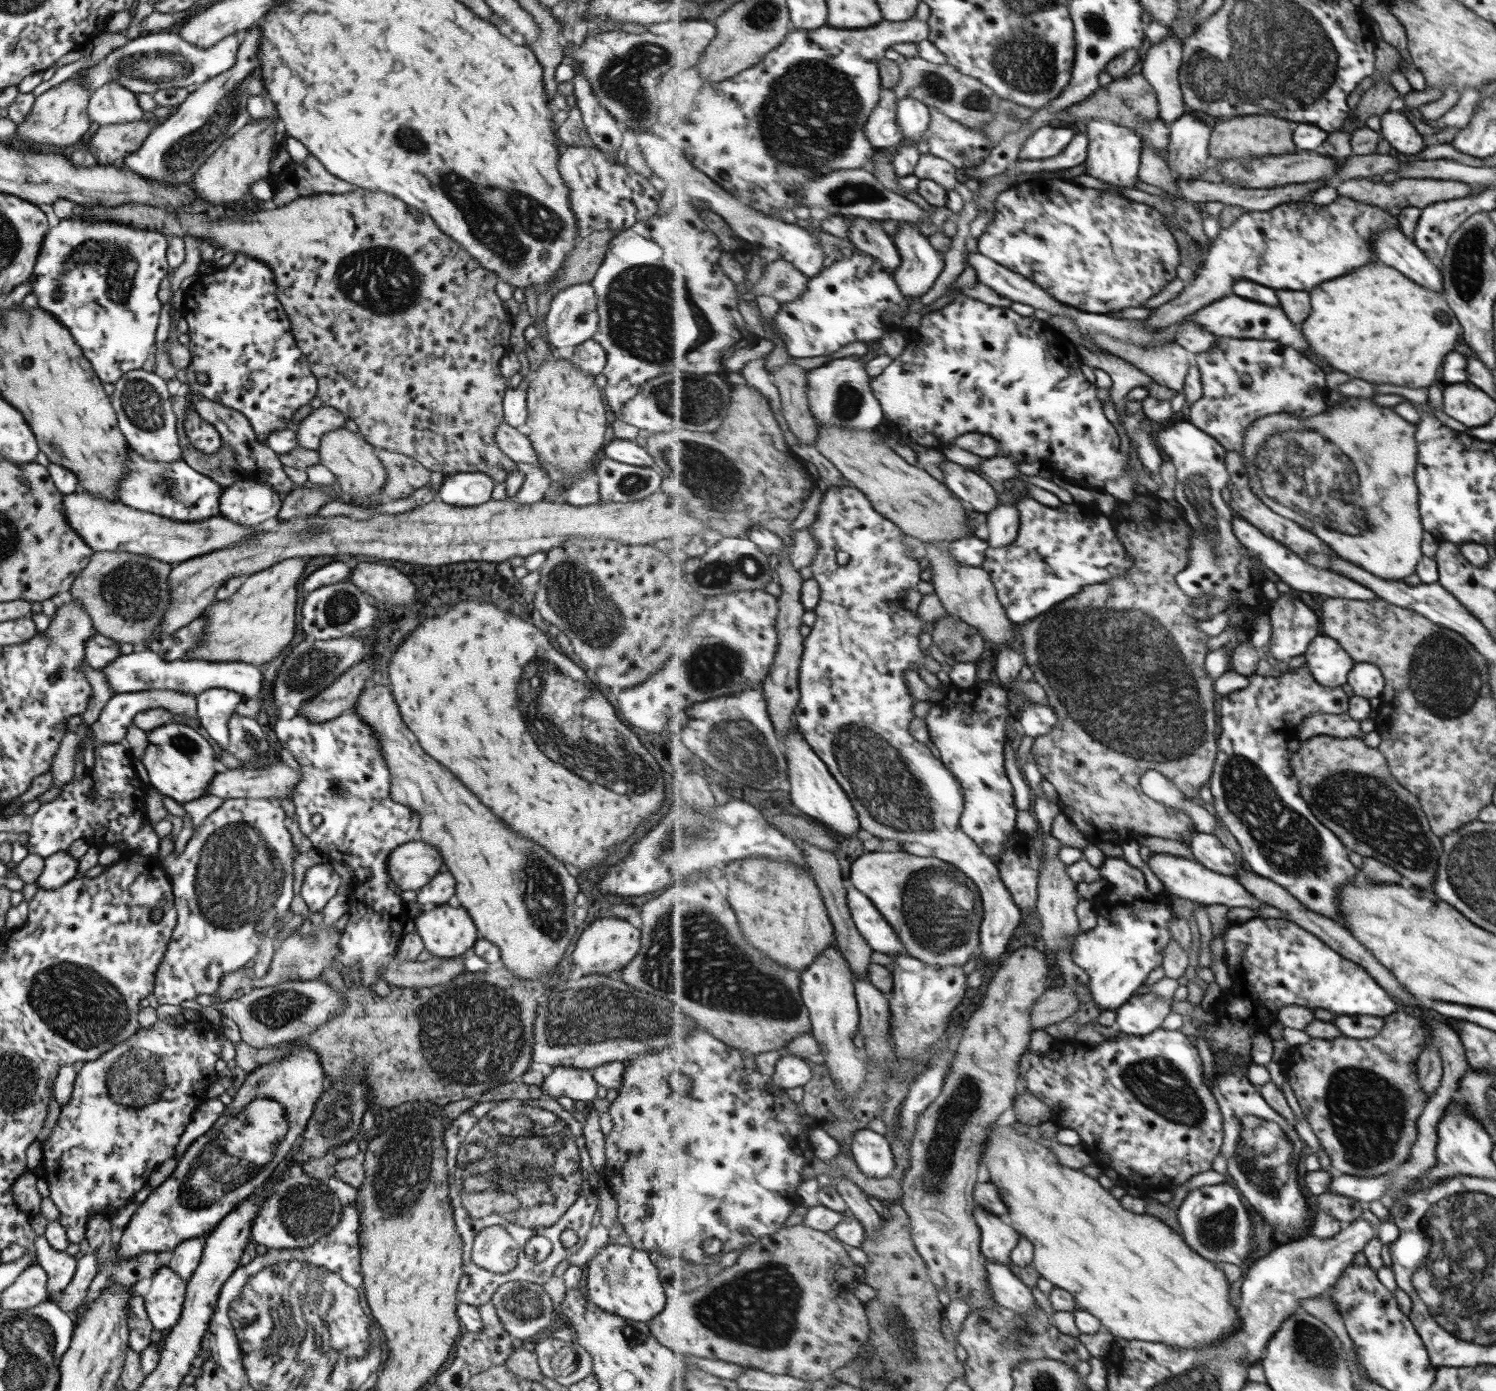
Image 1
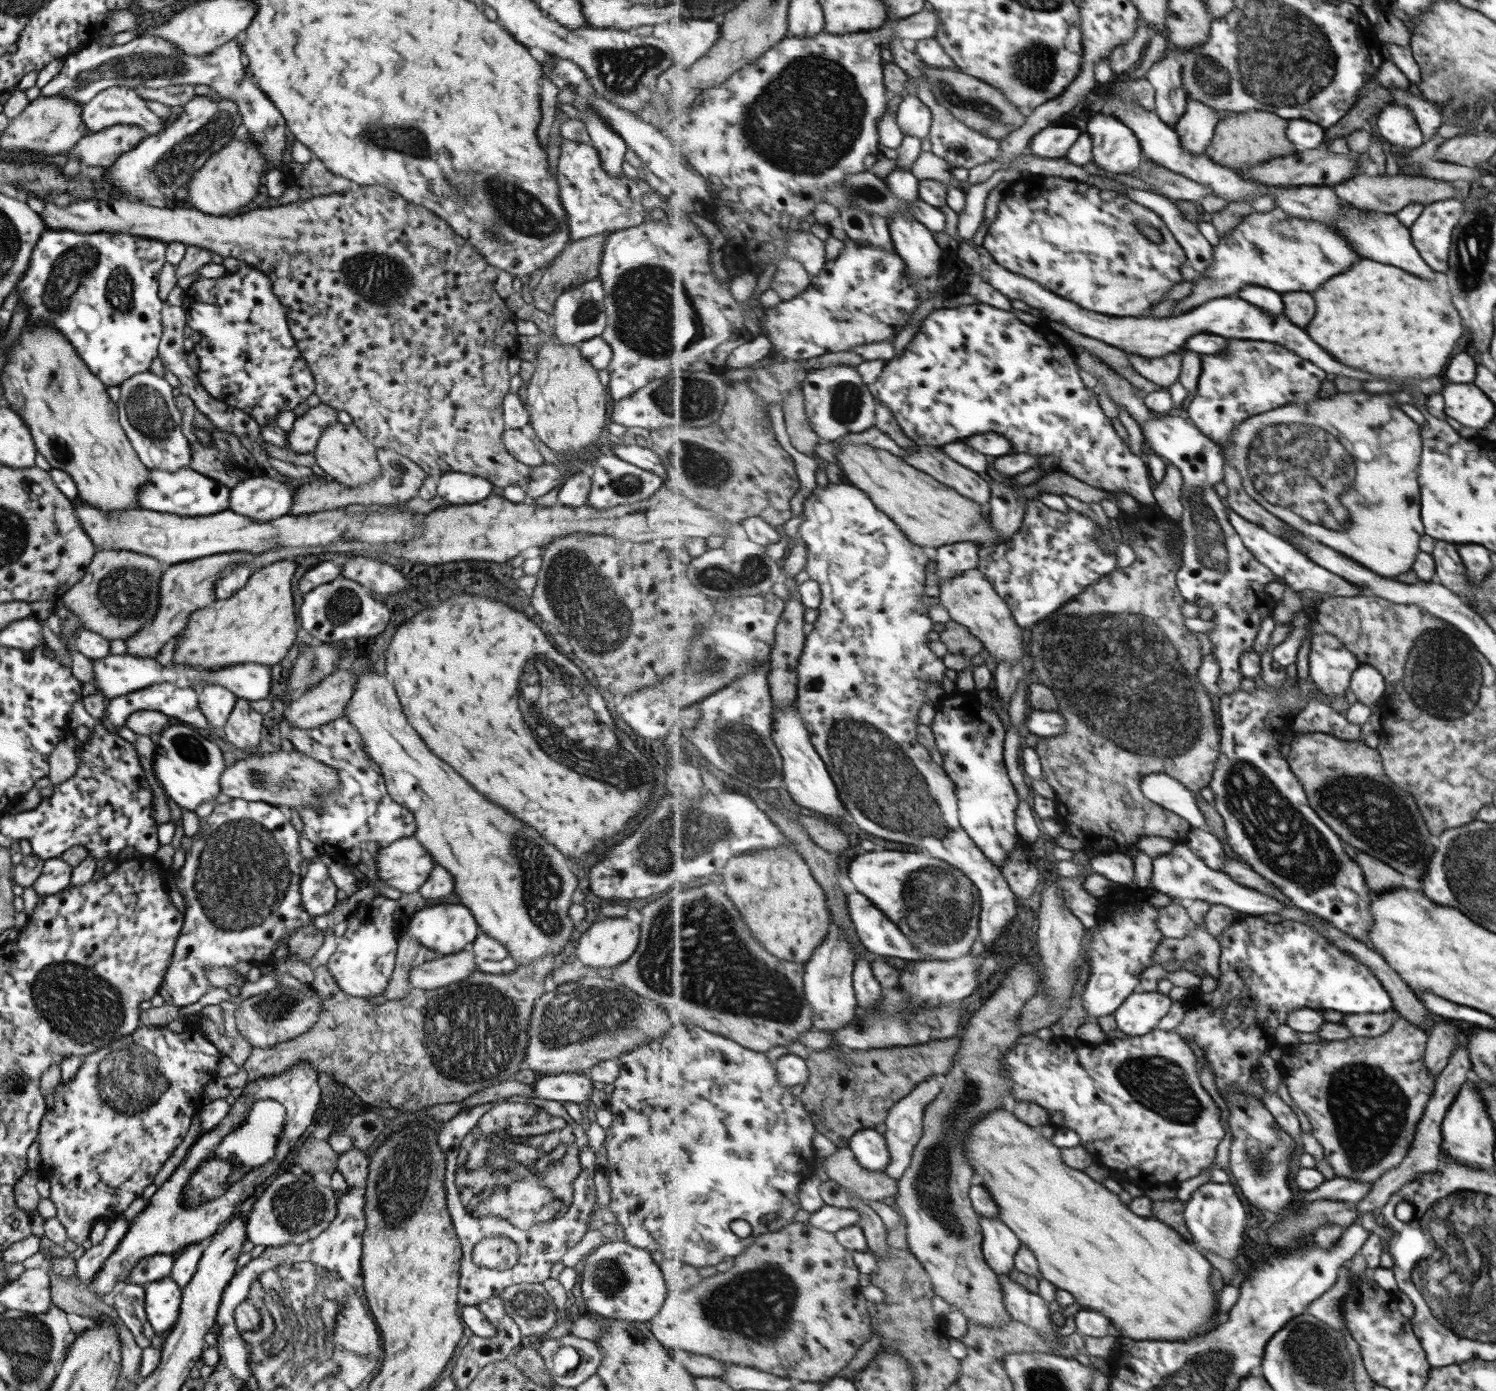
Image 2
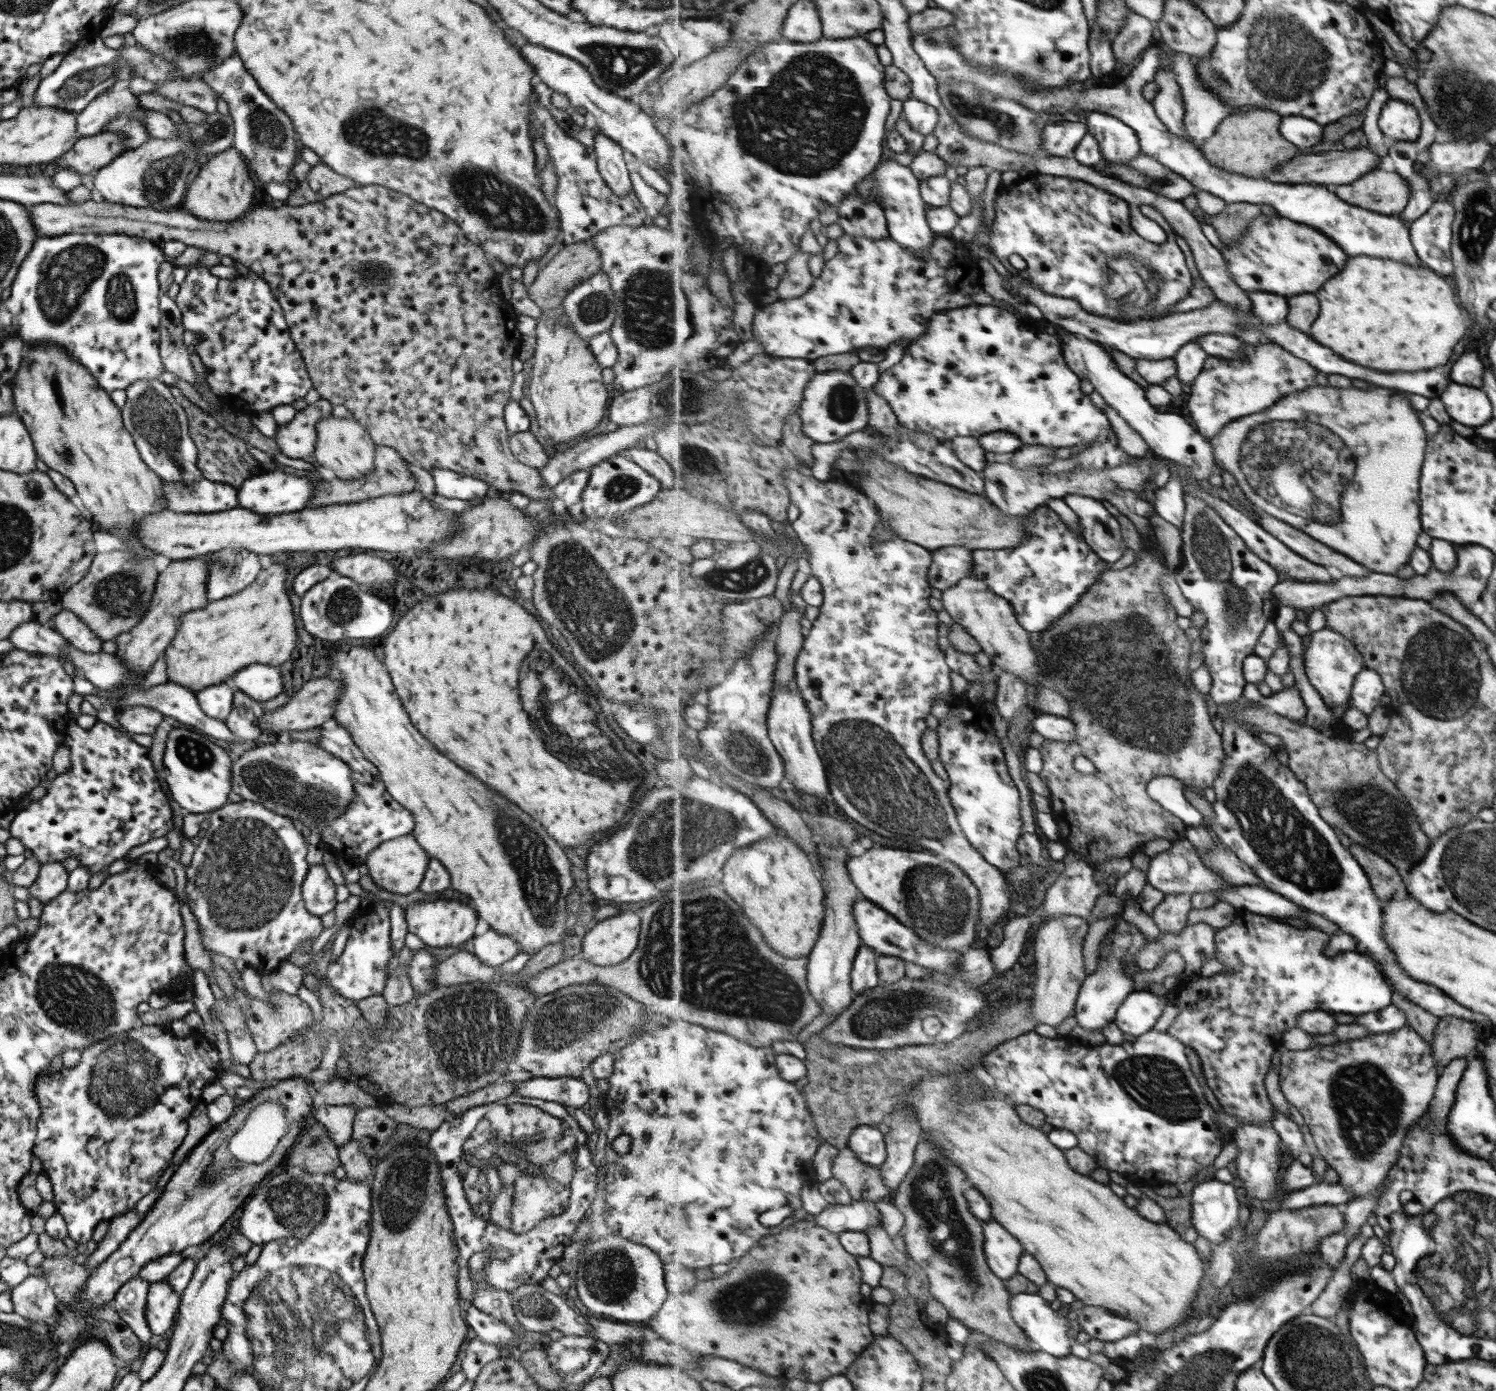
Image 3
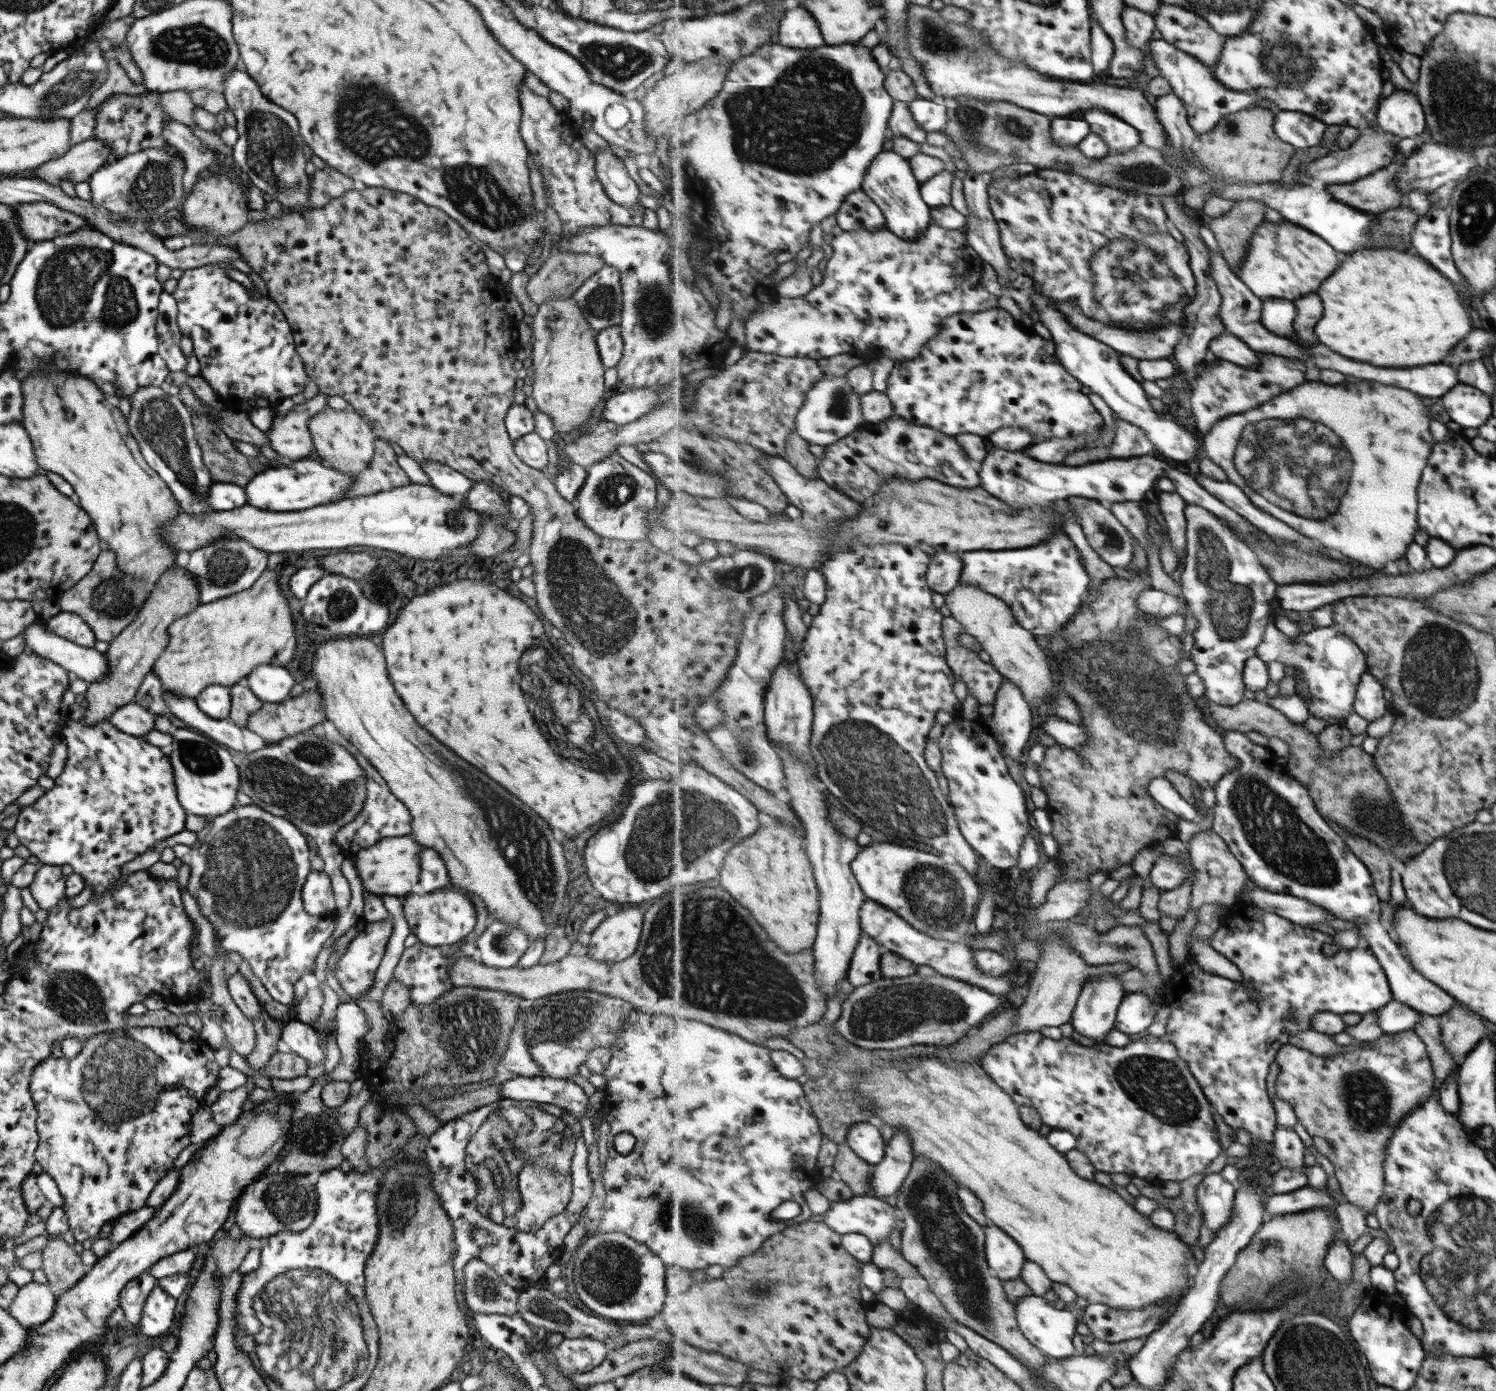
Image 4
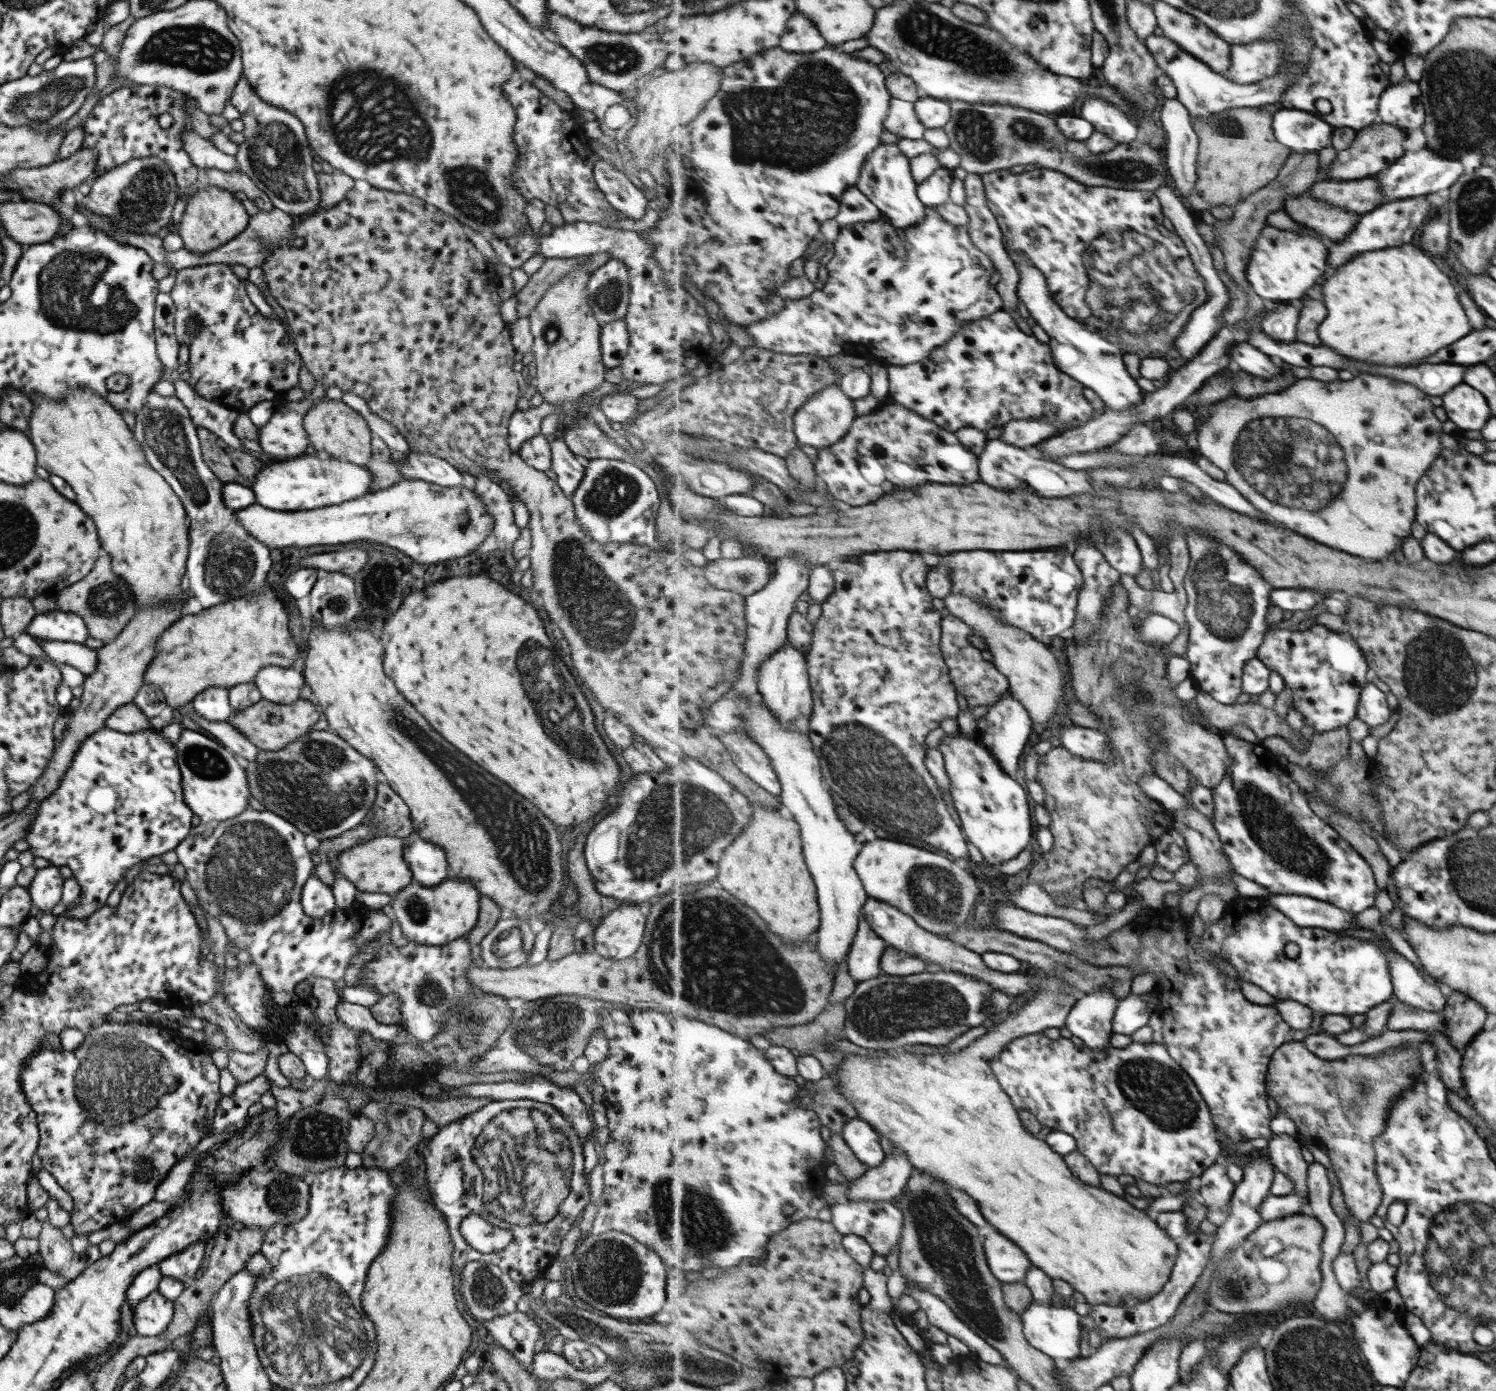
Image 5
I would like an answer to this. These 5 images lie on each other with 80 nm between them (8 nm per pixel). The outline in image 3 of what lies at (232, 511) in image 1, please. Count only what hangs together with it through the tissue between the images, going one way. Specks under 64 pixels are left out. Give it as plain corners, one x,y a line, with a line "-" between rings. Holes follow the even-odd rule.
267,468
263,474
256,477
248,478
244,480
236,489
238,506
245,510
251,510
255,514
283,514
293,511
301,510
306,506
308,500
314,493
314,484
317,481
325,481
321,479
315,470
306,470
308,473
304,476
294,476
283,473
277,470
271,470

